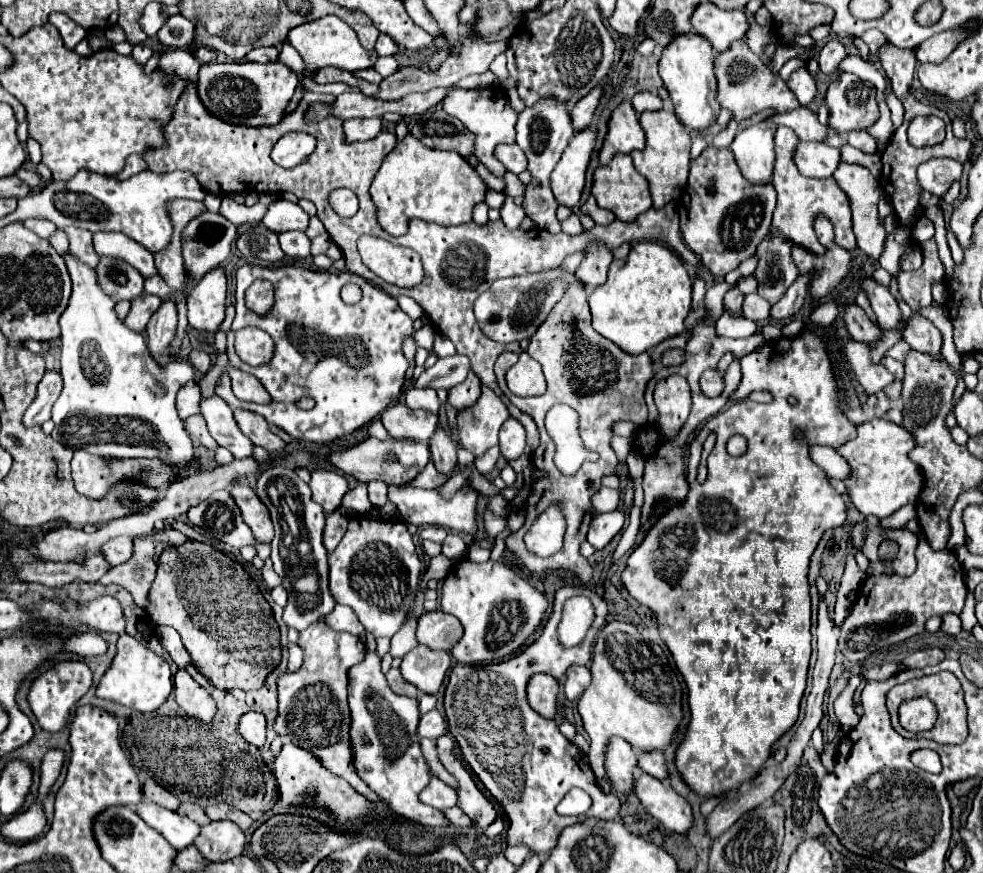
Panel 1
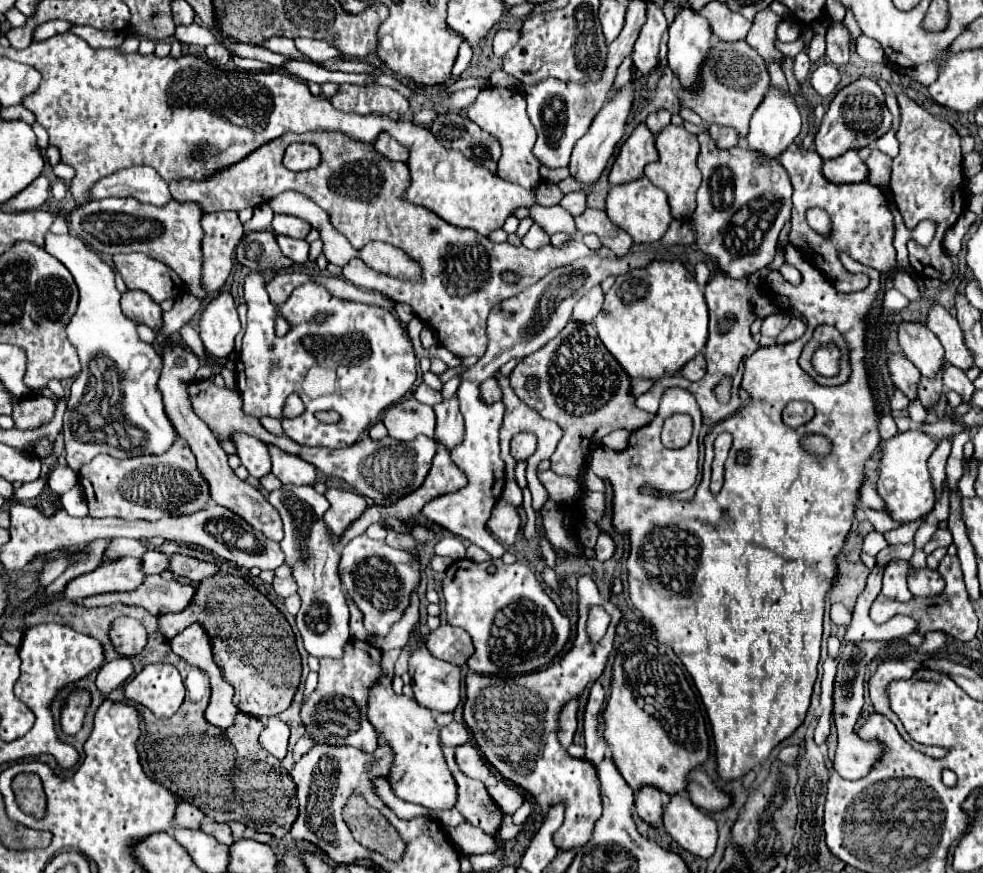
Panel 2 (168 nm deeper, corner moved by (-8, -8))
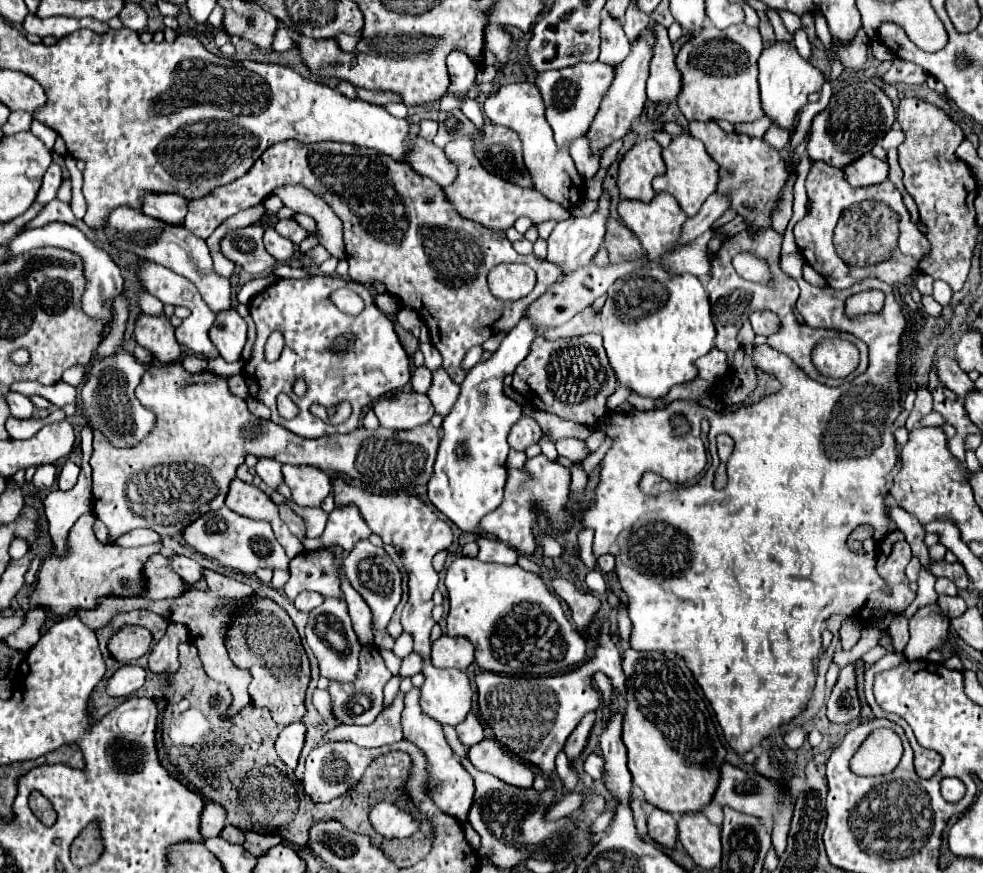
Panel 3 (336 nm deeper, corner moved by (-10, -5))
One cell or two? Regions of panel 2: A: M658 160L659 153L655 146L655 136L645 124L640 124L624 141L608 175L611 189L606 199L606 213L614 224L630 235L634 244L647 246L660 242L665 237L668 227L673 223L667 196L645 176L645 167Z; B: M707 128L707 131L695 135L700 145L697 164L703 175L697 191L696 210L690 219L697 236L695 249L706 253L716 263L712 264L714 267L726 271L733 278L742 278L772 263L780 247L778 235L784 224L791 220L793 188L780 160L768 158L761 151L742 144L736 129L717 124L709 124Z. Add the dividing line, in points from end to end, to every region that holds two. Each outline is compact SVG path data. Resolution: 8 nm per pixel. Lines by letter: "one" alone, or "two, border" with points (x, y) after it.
A: two, border (644, 175), (635, 181), (611, 186)
B: two, border (707, 130), (710, 137), (721, 147), (742, 144)

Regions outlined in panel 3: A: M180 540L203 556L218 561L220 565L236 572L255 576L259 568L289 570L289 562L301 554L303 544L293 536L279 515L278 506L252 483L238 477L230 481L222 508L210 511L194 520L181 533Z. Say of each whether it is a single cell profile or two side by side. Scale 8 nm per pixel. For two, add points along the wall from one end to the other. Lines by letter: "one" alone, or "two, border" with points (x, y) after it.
A: two, border (224, 505), (246, 517), (265, 520), (269, 524), (275, 539), (291, 558)

